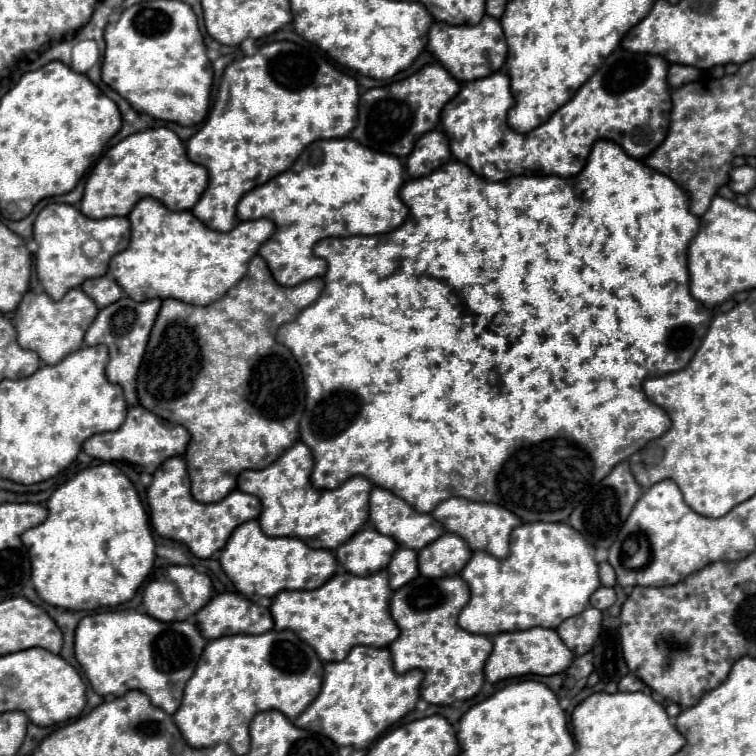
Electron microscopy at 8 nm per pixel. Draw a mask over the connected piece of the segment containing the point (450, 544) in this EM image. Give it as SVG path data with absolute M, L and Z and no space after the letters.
M444 533L434 543L418 551L418 569L424 577L452 577L462 571L472 551L466 541L454 533Z

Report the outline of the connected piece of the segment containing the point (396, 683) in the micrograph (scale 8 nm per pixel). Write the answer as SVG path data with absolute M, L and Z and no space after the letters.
M358 645L344 661L324 665L322 691L308 705L308 709L294 719L294 725L320 733L332 739L338 747L366 749L416 707L422 679L422 671L408 671L406 675L398 675L392 667L388 649Z

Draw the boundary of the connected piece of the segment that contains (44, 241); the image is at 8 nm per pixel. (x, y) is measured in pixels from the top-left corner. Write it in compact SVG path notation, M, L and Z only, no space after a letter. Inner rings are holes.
M50 203L50 205L46 205L46 207L44 207L44 209L42 209L42 211L40 211L40 213L38 213L38 217L36 217L36 221L34 221L34 241L36 241L36 243L38 243L38 251L36 251L36 273L38 273L38 279L40 279L40 283L42 283L42 287L44 287L44 291L46 291L46 295L48 295L48 297L50 297L50 299L62 299L62 295L64 295L64 293L66 293L66 291L70 291L70 289L74 289L74 287L80 287L80 285L82 285L82 283L84 283L84 281L86 281L86 279L92 279L92 277L102 277L102 275L106 275L106 271L108 271L108 261L110 261L110 259L112 259L112 257L114 257L114 255L116 255L116 253L118 253L118 251L122 251L122 249L124 249L124 247L126 247L126 241L128 241L128 243L130 243L130 223L128 223L128 219L126 219L126 217L108 217L108 219L100 219L100 221L96 221L96 219L88 219L88 217L86 217L86 215L82 215L82 213L80 213L80 211L78 211L78 209L76 209L76 207L74 207L74 205L66 205L66 203ZM88 239L96 239L96 243L97 243L97 241L98 241L98 243L100 243L100 245L102 245L102 251L101 251L101 249L99 249L99 250L98 250L98 249L97 249L97 248L98 248L98 247L93 247L93 243L94 243L94 241L93 241L93 240L89 240L89 241L88 241Z

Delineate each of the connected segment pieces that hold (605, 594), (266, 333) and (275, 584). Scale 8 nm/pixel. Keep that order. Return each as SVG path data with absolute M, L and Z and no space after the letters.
M600 587L590 597L590 605L600 611L606 611L614 601L616 601L616 593L612 587Z
M256 255L248 265L248 273L222 299L206 307L188 305L178 299L162 301L138 371L138 399L144 409L188 429L190 443L184 461L196 501L222 501L234 489L240 471L268 467L298 441L298 421L304 411L302 373L292 353L276 343L274 333L282 323L294 321L302 309L314 303L322 287L324 279L320 277L298 287L282 287L274 283L264 259Z
M258 521L242 523L242 527L230 535L226 547L220 551L220 565L238 593L254 601L258 597L274 597L286 589L318 589L338 569L332 551L310 549L300 539L292 537L268 537L262 533Z

